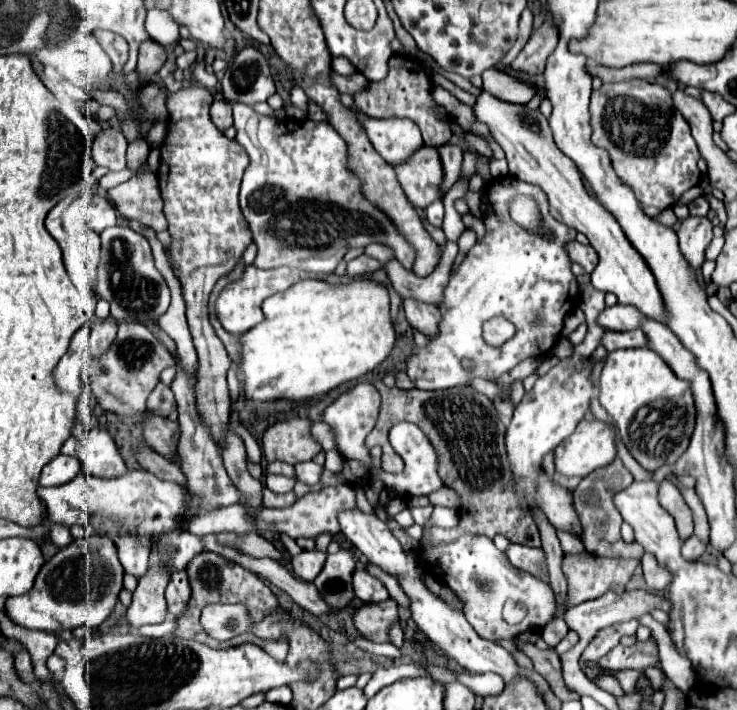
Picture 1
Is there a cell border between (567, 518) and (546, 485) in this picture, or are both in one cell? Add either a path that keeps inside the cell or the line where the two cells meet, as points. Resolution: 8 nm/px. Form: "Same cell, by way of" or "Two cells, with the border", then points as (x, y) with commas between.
Same cell, by way of (552, 503)

